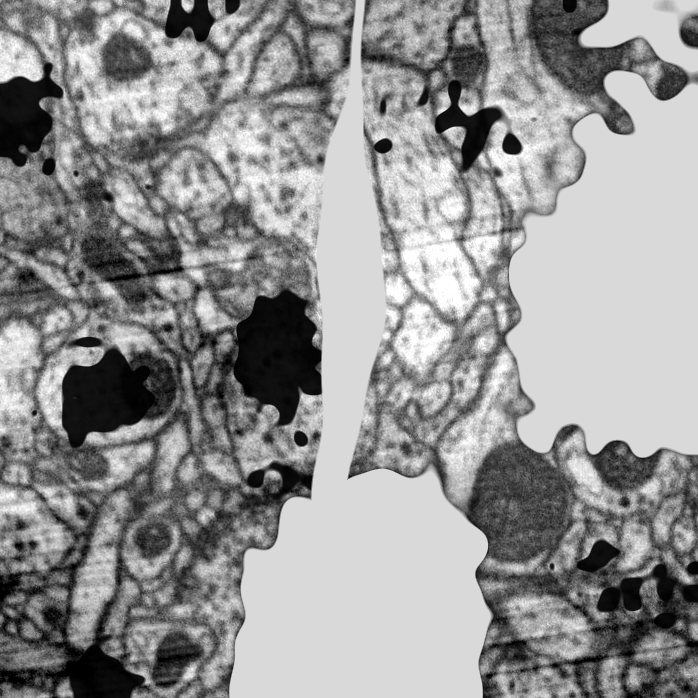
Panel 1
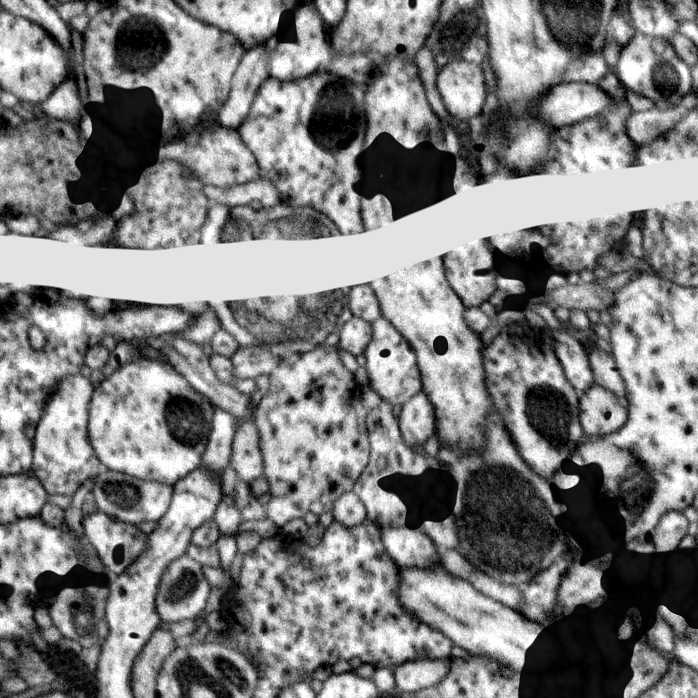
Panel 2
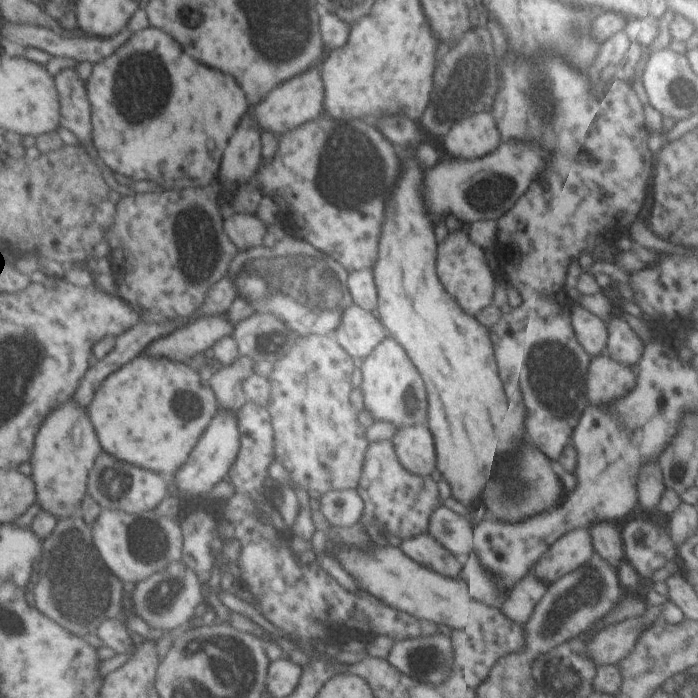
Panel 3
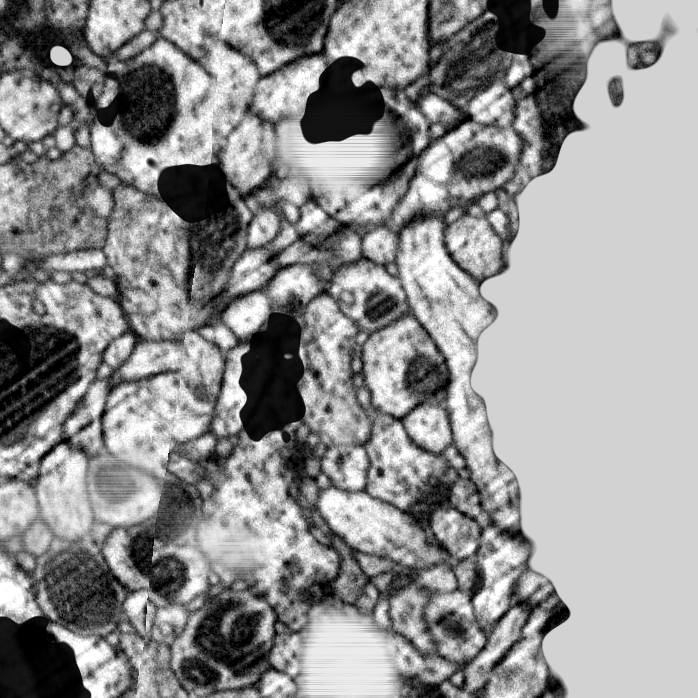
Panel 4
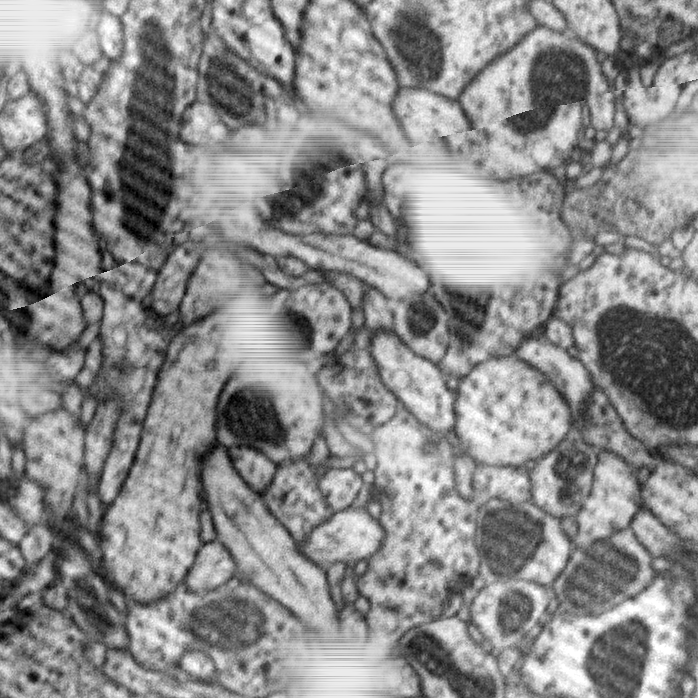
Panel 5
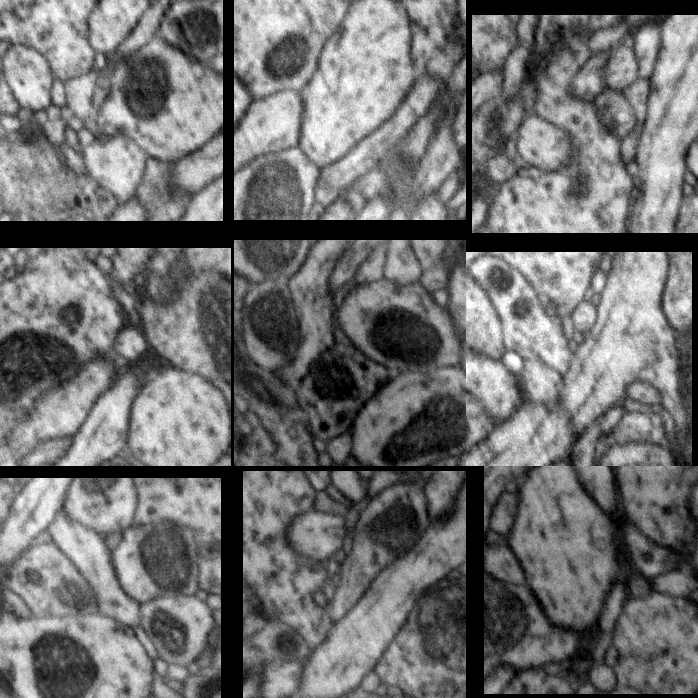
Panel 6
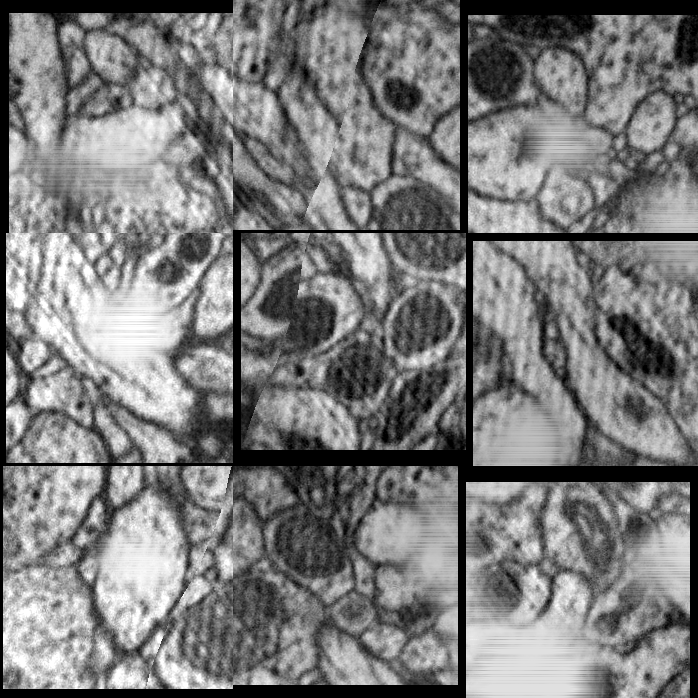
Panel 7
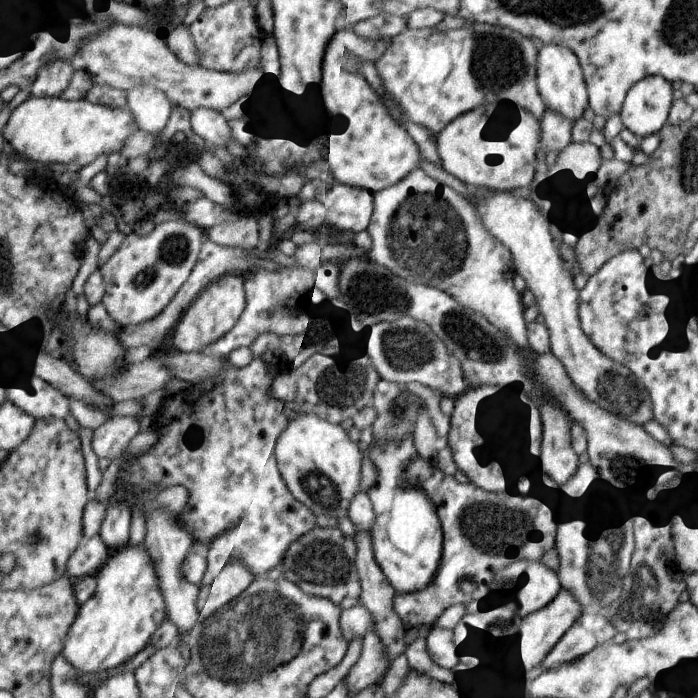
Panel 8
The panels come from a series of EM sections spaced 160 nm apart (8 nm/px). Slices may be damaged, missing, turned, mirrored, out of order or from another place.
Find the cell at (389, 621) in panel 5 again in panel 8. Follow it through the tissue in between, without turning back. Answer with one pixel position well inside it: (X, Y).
(482, 531)

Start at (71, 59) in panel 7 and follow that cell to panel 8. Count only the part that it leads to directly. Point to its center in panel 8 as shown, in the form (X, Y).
(55, 77)

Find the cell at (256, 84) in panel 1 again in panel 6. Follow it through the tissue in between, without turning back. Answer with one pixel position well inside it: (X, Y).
(271, 126)

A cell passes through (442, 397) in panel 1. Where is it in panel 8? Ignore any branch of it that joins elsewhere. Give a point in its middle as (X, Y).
(226, 583)

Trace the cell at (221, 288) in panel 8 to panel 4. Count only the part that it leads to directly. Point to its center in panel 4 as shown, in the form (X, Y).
(472, 242)

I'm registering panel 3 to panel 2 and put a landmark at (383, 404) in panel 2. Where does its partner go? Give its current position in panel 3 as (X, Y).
(378, 411)

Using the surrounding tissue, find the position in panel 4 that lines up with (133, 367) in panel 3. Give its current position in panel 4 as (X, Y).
(135, 372)

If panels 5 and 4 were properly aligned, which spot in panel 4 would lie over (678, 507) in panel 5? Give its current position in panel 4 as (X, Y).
(2, 522)

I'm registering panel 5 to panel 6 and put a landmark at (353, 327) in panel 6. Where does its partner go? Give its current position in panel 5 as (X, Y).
(330, 325)

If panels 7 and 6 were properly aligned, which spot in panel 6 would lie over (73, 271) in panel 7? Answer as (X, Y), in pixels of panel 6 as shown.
(630, 311)

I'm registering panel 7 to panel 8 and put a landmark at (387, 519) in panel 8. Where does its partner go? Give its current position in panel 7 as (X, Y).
(378, 505)

